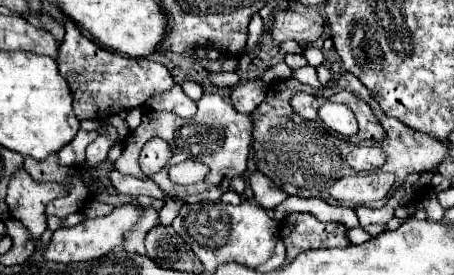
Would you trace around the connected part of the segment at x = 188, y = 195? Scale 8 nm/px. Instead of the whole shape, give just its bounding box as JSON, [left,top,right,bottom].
[114,92,254,204]

